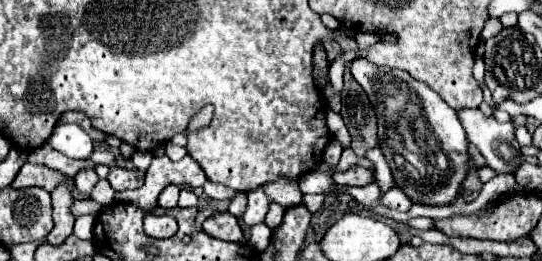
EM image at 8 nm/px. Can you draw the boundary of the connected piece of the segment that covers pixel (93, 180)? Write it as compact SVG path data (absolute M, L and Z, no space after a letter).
M81 170L77 176L75 176L75 186L81 194L85 194L87 198L91 198L91 192L95 188L95 184L99 182L99 176L95 174L95 170Z

